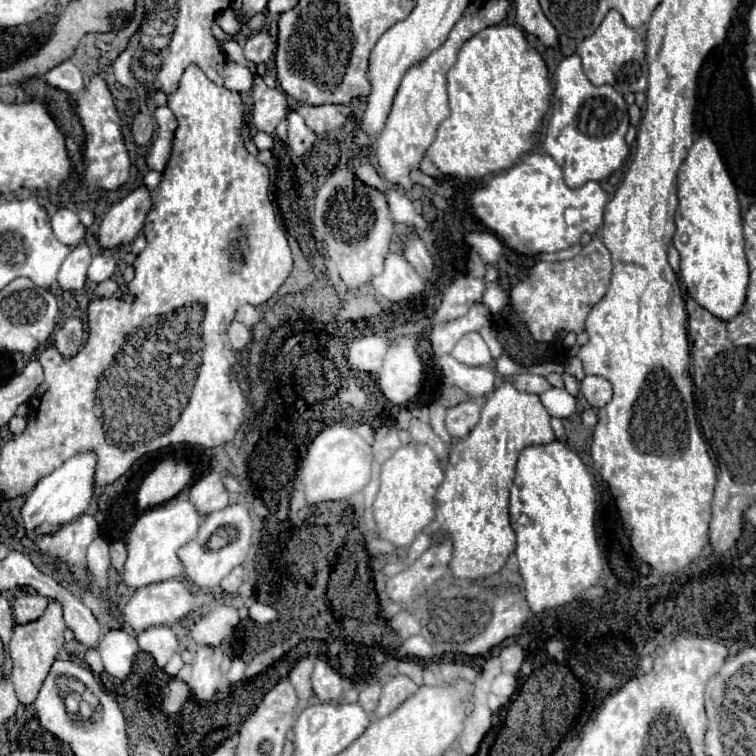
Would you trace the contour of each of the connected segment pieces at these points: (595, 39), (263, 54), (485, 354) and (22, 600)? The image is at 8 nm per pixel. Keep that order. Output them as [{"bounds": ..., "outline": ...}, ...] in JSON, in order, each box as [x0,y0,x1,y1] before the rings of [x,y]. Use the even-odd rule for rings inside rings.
[{"bounds":[577,10,647,92],"outline":[[[609,10],[601,26],[577,46],[583,62],[583,72],[593,84],[611,84],[617,92],[645,92],[647,90],[647,60],[643,36],[623,22],[617,10]]]},{"bounds":[243,32,275,64],"outline":[[[257,32],[247,40],[247,44],[243,48],[243,54],[249,62],[261,64],[261,62],[267,62],[271,58],[273,50],[275,50],[275,42],[269,36],[269,32]]]},{"bounds":[451,332,493,366],"outline":[[[469,332],[467,336],[463,336],[463,340],[459,340],[451,352],[461,364],[465,366],[489,366],[493,362],[493,356],[485,344],[485,340],[481,338],[479,332]]]},{"bounds":[13,594,49,624],"outline":[[[23,594],[23,596],[17,596],[15,602],[13,602],[13,614],[15,614],[15,622],[17,624],[27,624],[31,620],[37,620],[45,608],[47,608],[49,600],[41,594]]]}]

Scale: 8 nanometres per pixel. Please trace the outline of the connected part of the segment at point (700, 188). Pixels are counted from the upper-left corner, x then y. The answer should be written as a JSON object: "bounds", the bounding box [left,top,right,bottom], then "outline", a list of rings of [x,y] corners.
{"bounds":[673,134,749,320],"outline":[[[705,134],[693,142],[689,156],[685,158],[679,170],[677,198],[679,198],[679,206],[675,212],[673,246],[677,248],[681,256],[681,278],[687,286],[687,292],[713,316],[731,320],[741,312],[741,306],[747,294],[747,282],[749,282],[749,268],[747,268],[747,258],[743,252],[743,218],[741,218],[737,188],[721,160],[721,154],[715,142]]]}

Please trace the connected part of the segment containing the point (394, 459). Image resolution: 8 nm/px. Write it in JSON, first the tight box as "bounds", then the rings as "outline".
{"bounds":[373,444,443,548],"outline":[[[425,444],[399,448],[381,466],[381,488],[373,504],[373,518],[379,536],[397,548],[407,548],[415,536],[435,518],[435,492],[443,482],[443,470],[435,452]]]}

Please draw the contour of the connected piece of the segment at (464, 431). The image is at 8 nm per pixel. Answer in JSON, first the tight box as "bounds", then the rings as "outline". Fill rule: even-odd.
{"bounds":[445,400,481,440],"outline":[[[467,400],[463,404],[447,408],[445,414],[447,432],[457,440],[465,438],[471,432],[471,428],[479,422],[479,414],[481,414],[481,404],[475,400]]]}

